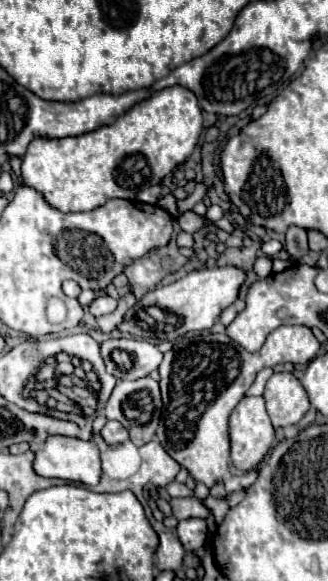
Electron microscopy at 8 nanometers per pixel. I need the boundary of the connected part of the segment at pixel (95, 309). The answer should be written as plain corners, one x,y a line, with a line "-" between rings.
99,295
91,305
89,305
89,311
93,317
101,317
101,315
107,315
107,313
113,313
117,307
117,301
109,295

